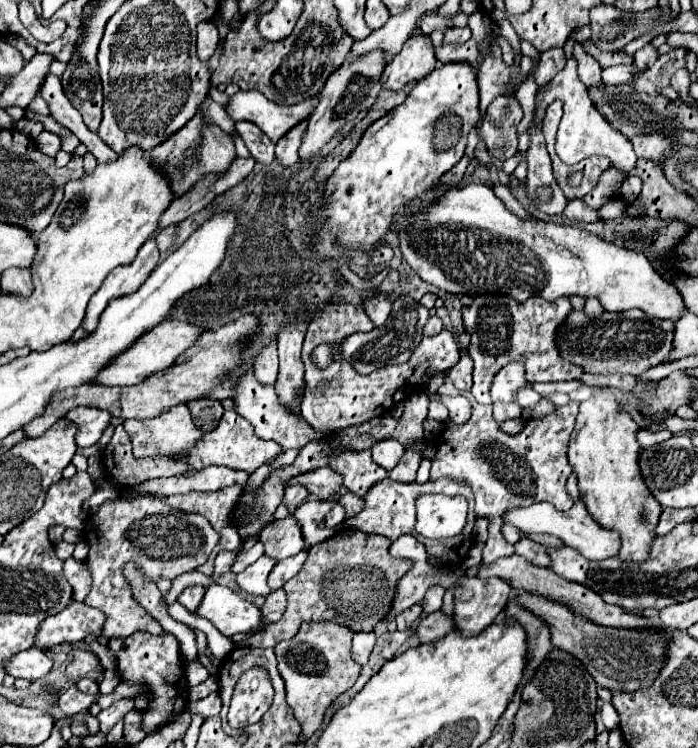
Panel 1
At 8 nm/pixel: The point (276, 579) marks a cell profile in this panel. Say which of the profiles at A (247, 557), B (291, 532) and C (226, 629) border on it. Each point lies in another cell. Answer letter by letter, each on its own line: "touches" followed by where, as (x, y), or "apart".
A: apart
B: touches (289, 556)
C: apart

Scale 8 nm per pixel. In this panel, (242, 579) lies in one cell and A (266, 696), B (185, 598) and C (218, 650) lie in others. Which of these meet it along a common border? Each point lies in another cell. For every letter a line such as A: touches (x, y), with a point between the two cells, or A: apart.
A: apart
B: apart
C: apart

